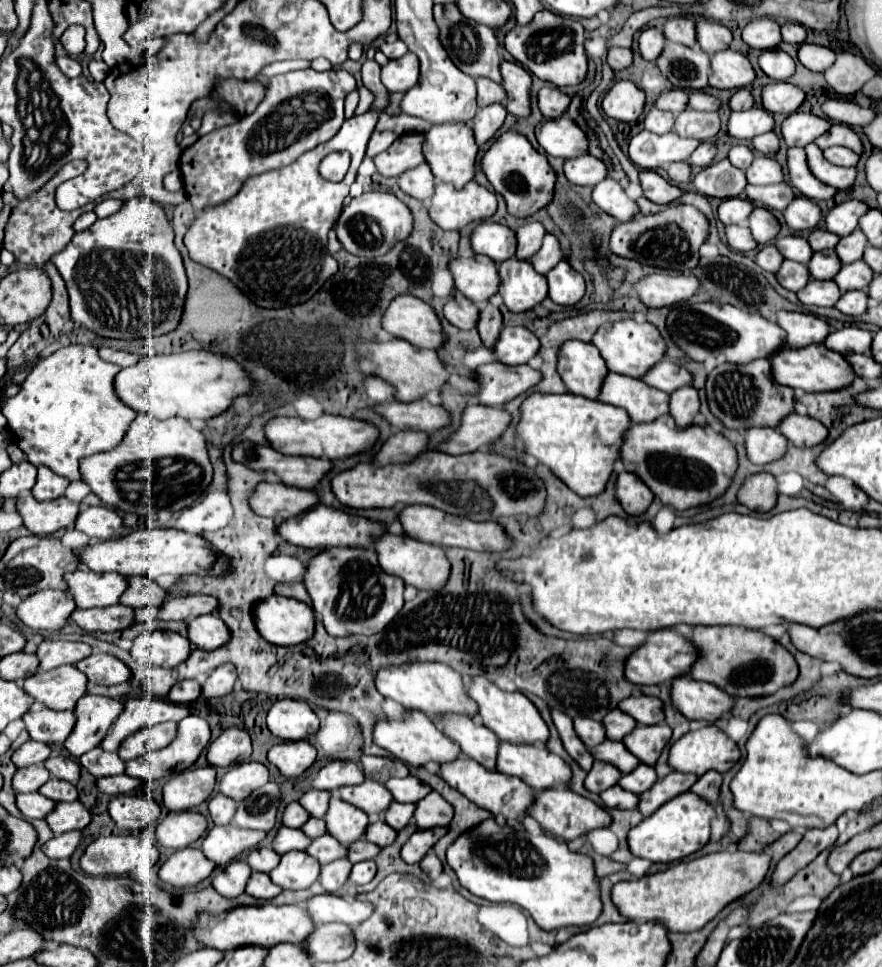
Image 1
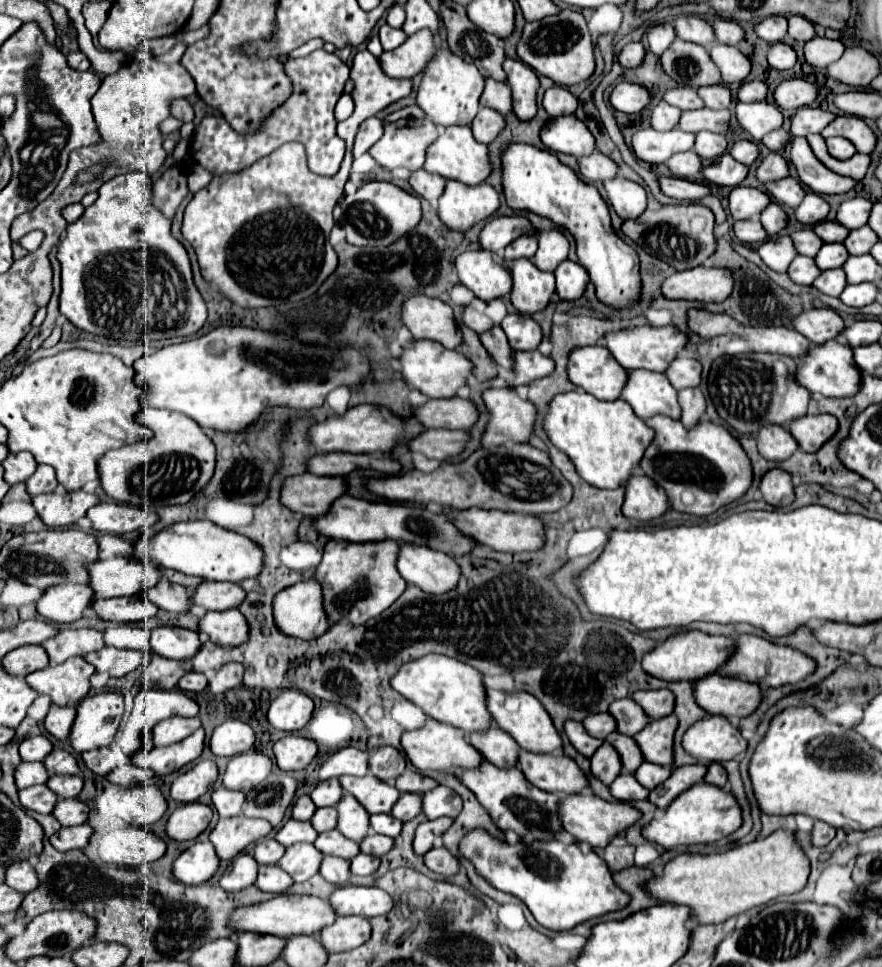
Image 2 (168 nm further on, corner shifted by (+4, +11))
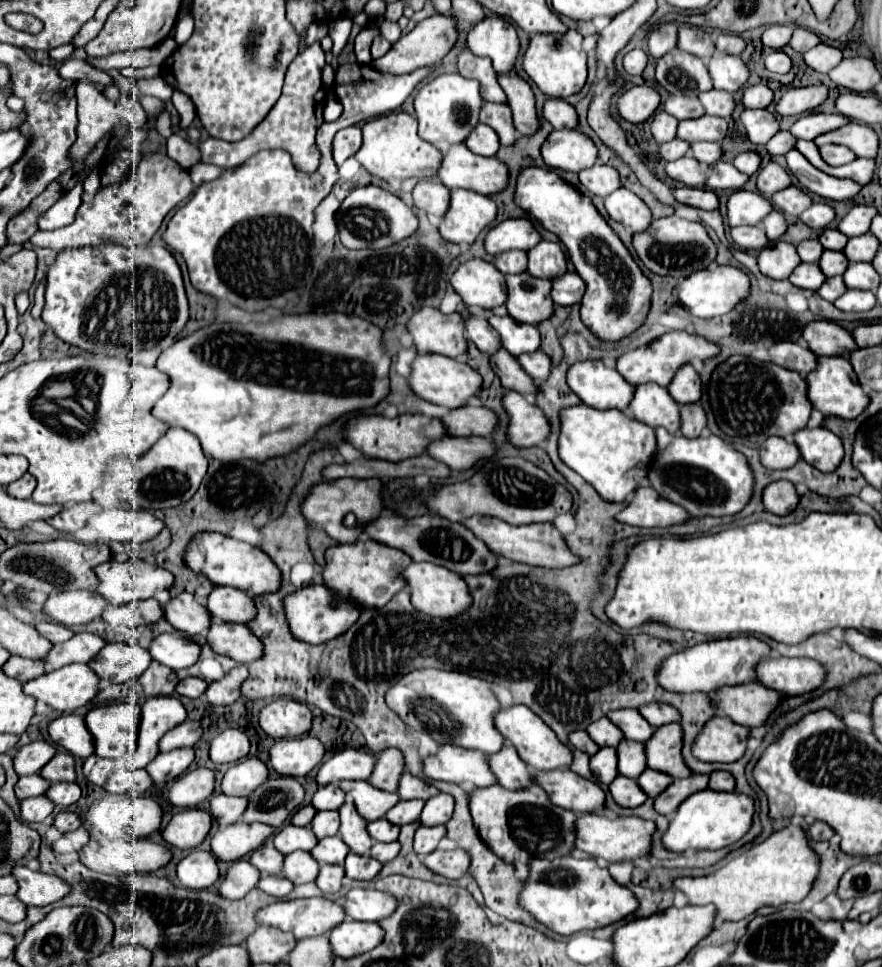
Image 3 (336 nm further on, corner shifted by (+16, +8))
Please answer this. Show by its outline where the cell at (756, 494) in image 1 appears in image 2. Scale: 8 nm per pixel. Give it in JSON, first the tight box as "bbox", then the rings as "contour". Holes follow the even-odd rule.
{"bbox":[760,468,794,508],"contour":[[[782,468],[766,470],[760,480],[760,492],[768,504],[772,504],[776,508],[788,506],[794,496],[790,474],[784,472]]]}

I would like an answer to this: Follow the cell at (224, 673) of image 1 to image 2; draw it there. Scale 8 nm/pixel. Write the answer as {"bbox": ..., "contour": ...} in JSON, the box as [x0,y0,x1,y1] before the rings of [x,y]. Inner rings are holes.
{"bbox":[208,662,244,694],"contour":[[[228,662],[220,670],[214,672],[214,676],[208,680],[208,690],[212,694],[222,694],[226,690],[232,690],[242,684],[244,666],[238,662]]]}

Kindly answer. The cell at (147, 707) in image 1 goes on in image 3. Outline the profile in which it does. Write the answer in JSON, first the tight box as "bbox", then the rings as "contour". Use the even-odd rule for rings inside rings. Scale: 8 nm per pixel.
{"bbox":[124,697,186,769],"contour":[[[150,697],[142,703],[140,739],[132,755],[124,759],[124,765],[144,769],[158,755],[158,741],[162,735],[186,719],[186,709],[176,697]]]}

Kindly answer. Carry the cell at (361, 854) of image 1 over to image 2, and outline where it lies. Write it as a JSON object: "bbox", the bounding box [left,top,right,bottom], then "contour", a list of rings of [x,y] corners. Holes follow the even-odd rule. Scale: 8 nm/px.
{"bbox":[360,832,394,856],"contour":[[[372,832],[372,834],[368,834],[368,836],[360,842],[360,852],[372,854],[372,856],[382,856],[382,854],[386,854],[386,852],[392,848],[392,844],[394,844],[392,838]]]}

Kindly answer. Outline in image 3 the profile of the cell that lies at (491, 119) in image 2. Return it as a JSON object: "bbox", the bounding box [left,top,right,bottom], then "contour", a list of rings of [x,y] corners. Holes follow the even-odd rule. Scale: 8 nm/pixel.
{"bbox":[466,125,500,157],"contour":[[[476,125],[476,131],[472,131],[472,135],[466,139],[466,147],[482,157],[494,157],[496,151],[500,149],[498,143],[498,135],[492,131],[492,127],[488,125]]]}

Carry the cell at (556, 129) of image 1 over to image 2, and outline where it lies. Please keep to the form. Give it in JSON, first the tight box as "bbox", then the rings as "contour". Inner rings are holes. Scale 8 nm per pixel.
{"bbox":[540,116,594,158],"contour":[[[558,116],[548,120],[540,138],[554,152],[572,154],[576,158],[594,152],[594,136],[576,116]]]}

